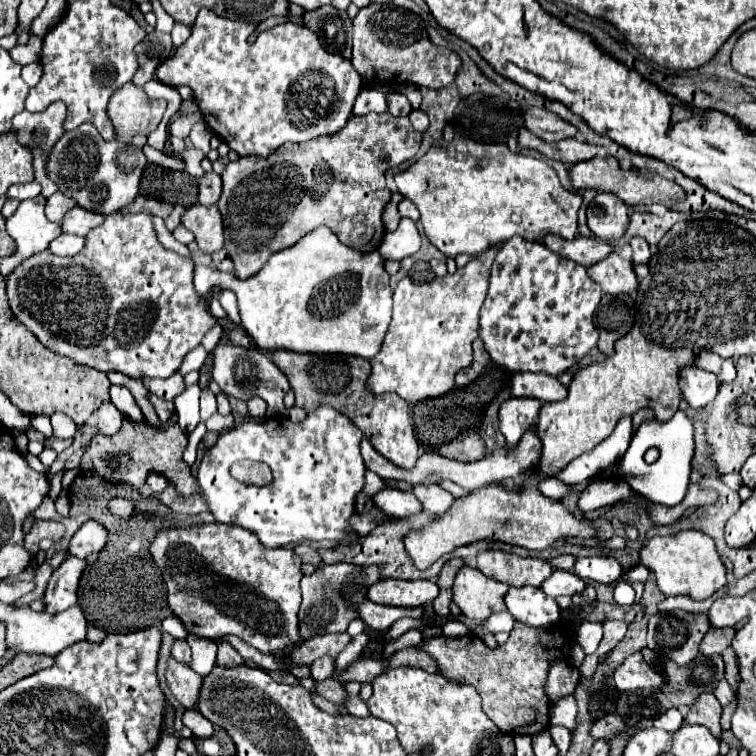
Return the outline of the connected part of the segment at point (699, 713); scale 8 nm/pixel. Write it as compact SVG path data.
M702 693L696 703L690 707L686 721L690 725L700 723L706 725L710 729L710 733L714 733L714 737L720 737L720 715L722 715L722 707L718 703L718 699L712 693Z

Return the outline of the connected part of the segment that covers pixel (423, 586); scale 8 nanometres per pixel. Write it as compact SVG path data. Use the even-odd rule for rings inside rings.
M382 579L368 589L368 599L380 605L400 605L418 607L438 597L438 585L430 579L402 581L402 579Z

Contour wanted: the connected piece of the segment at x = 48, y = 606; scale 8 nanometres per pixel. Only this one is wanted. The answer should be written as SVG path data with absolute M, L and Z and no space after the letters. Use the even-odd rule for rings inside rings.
M66 557L66 561L62 561L62 565L52 573L46 593L42 597L46 613L64 611L70 605L76 605L76 589L78 589L78 581L84 571L84 565L86 565L84 561Z

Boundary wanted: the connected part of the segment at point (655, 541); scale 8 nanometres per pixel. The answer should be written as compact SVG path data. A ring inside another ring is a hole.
M680 531L678 535L652 537L642 547L640 559L656 573L656 585L666 597L688 595L694 601L704 601L726 585L726 567L716 551L714 541L698 531Z

